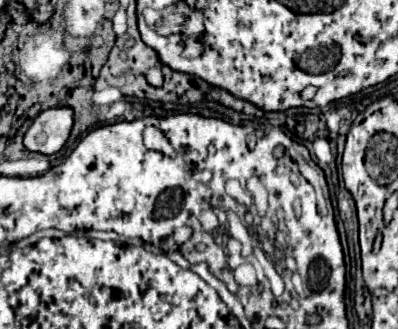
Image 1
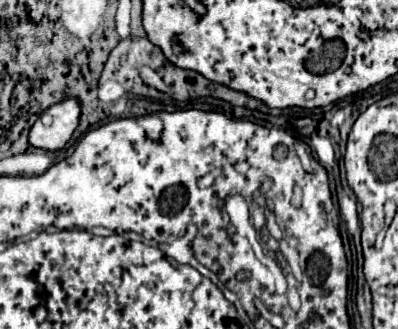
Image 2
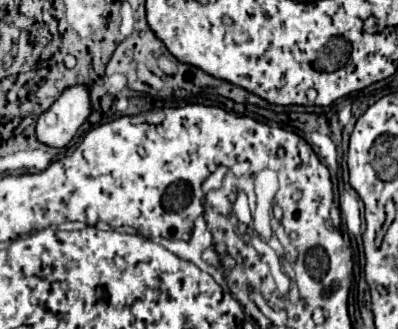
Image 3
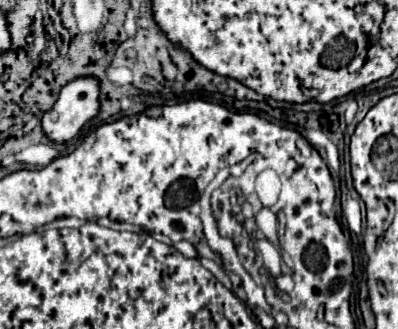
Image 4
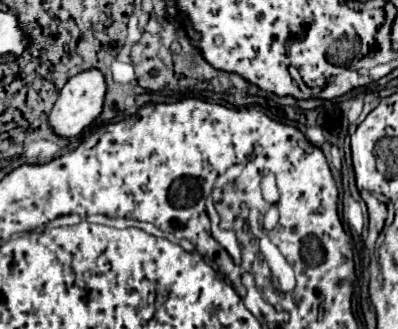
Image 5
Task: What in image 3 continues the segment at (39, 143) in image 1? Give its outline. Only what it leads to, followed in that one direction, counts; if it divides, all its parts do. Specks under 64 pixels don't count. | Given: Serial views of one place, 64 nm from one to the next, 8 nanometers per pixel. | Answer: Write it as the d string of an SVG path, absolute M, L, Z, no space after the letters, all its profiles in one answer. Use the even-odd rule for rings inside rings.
M84 84L68 86L60 98L46 110L36 124L36 136L42 144L64 148L78 128L92 114L90 90Z

